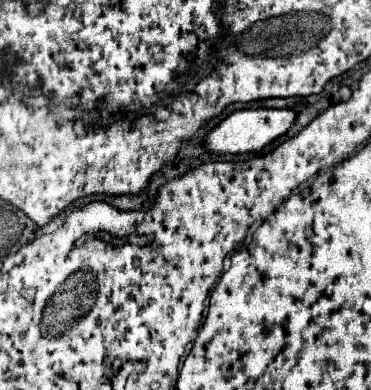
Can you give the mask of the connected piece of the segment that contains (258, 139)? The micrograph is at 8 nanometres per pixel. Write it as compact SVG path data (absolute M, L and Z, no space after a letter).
M275 108L237 110L207 134L205 148L211 152L219 152L219 154L257 152L257 150L263 150L273 140L277 140L279 136L287 134L287 130L295 124L295 118L297 118L295 110L275 110Z

